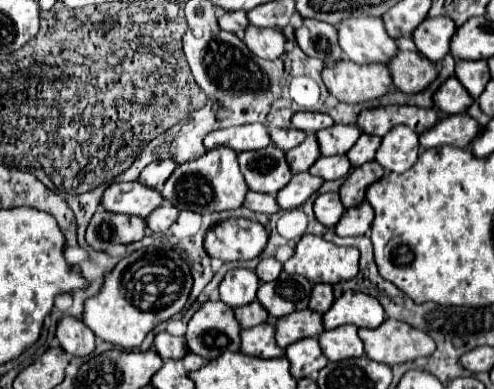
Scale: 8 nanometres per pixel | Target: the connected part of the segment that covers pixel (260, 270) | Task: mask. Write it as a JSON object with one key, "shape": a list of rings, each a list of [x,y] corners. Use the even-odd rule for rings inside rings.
{"shape":[[[262,259],[258,263],[258,267],[256,267],[256,275],[258,275],[258,279],[262,283],[268,283],[272,279],[278,279],[280,271],[282,271],[282,263],[276,261],[276,259]]]}

